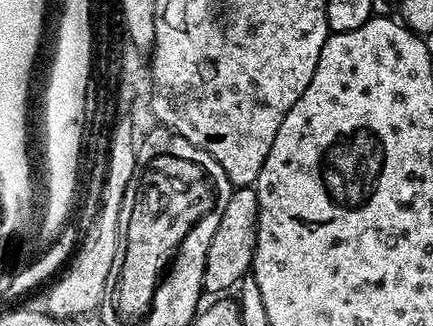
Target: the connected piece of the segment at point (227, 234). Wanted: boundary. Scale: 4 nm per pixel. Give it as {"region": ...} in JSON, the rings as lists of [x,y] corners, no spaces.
{"region":[[[236,187],[226,201],[226,211],[222,211],[222,223],[210,239],[210,251],[206,255],[204,268],[204,293],[224,295],[227,289],[235,290],[241,279],[249,276],[252,260],[256,254],[256,224],[258,223],[258,199],[252,187]]]}

